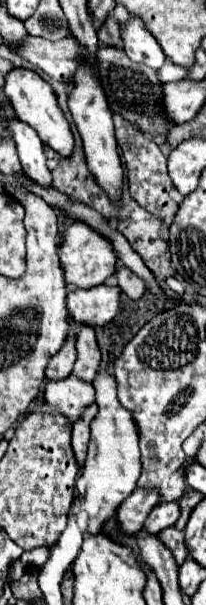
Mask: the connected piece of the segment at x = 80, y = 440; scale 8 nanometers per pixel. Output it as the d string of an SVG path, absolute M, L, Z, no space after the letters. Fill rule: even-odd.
M94 403L84 411L84 417L80 417L80 421L76 421L76 425L72 425L72 451L74 451L80 467L86 461L86 449L90 443L90 423L94 421L96 413L98 413L98 405Z

